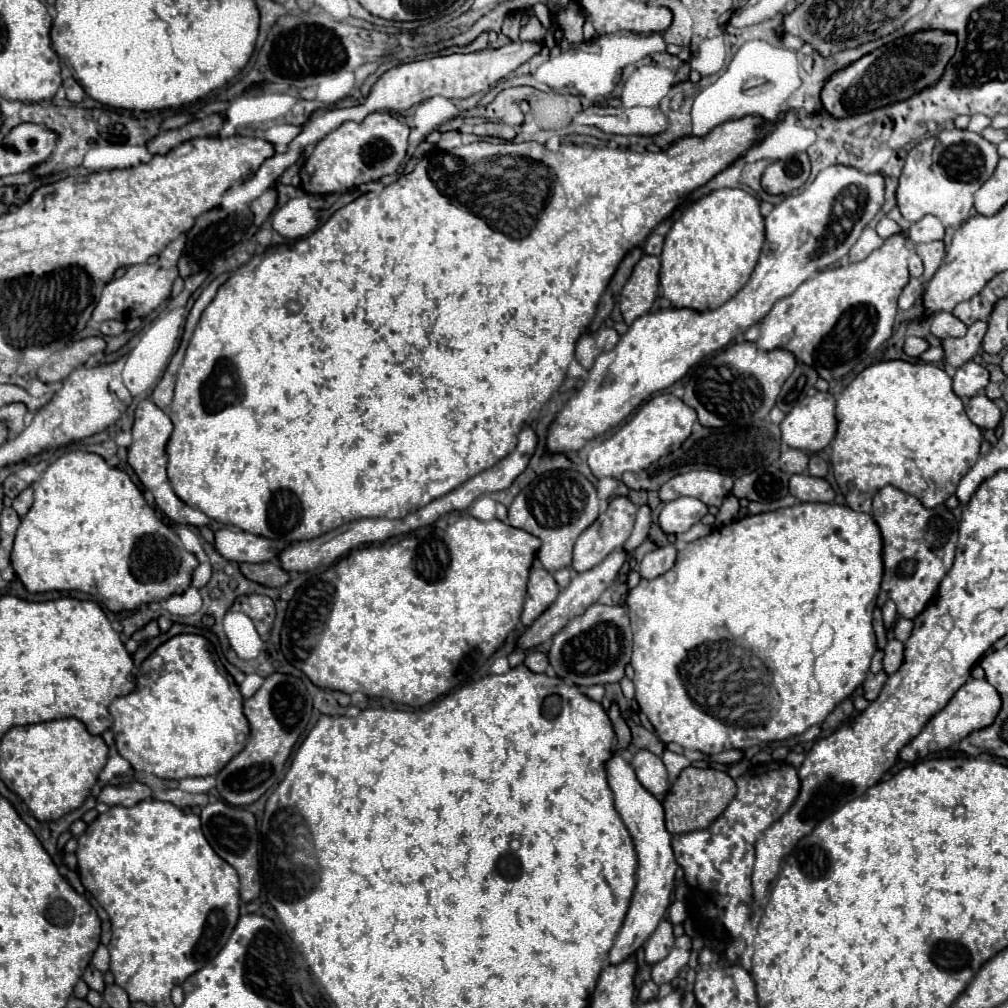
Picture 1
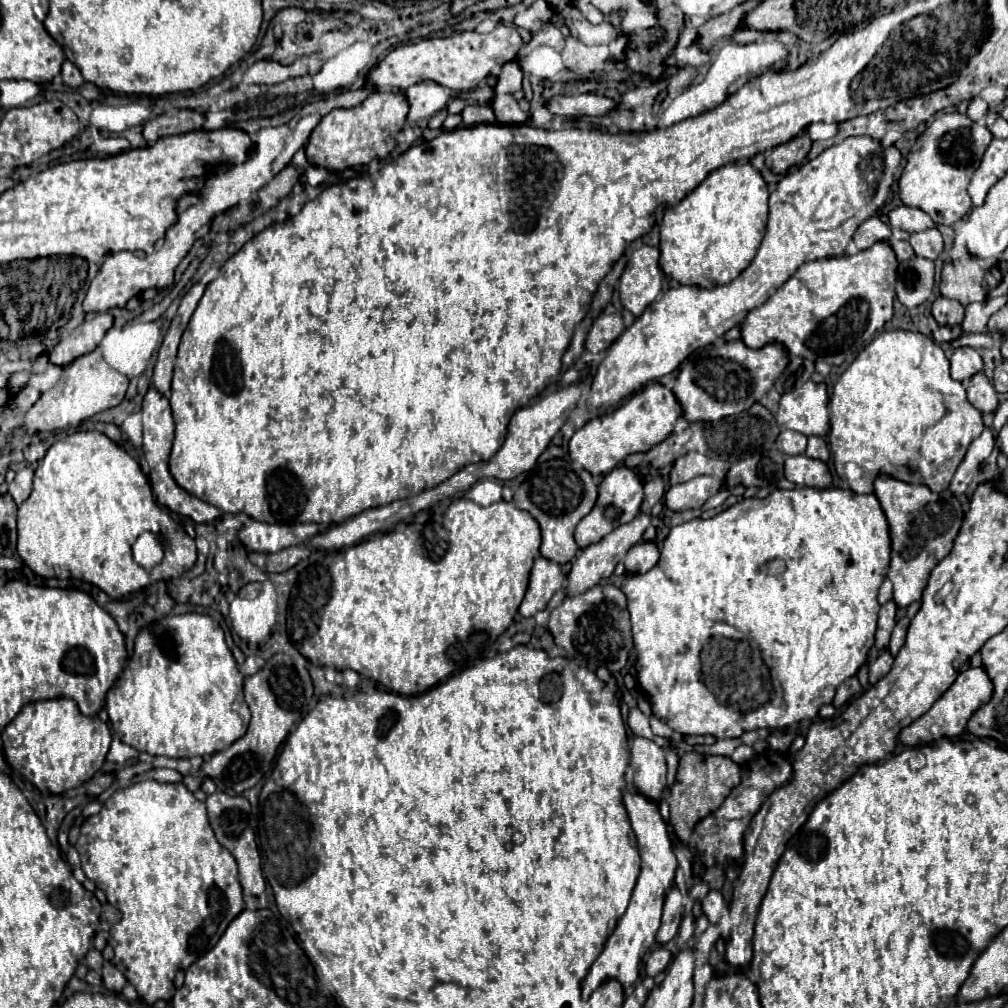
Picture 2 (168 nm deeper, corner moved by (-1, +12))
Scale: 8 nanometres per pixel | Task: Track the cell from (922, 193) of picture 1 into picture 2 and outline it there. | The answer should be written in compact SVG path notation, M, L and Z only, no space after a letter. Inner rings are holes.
M938 112L908 156L904 176L898 182L902 202L930 214L934 224L954 226L960 222L972 208L966 186L974 170L980 166L980 158L990 140L992 134L984 124L972 122L960 112Z

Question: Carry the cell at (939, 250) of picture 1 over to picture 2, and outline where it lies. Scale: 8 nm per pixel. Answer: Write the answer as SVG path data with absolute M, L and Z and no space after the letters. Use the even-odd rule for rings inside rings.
M928 228L924 232L916 232L916 234L910 236L908 242L910 242L910 246L912 246L916 256L928 258L932 262L940 256L942 246L944 246L942 244L942 236L940 236L940 232L936 228Z

